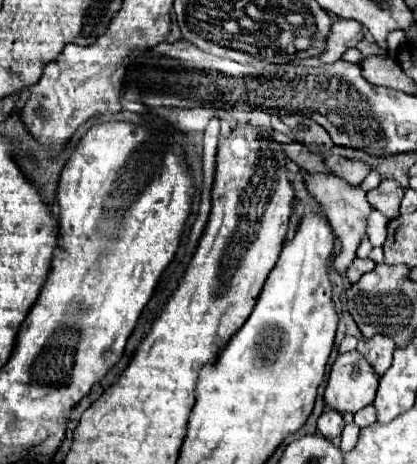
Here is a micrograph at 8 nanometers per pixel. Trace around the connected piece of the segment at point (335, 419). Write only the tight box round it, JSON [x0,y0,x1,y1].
[318,408,344,440]

